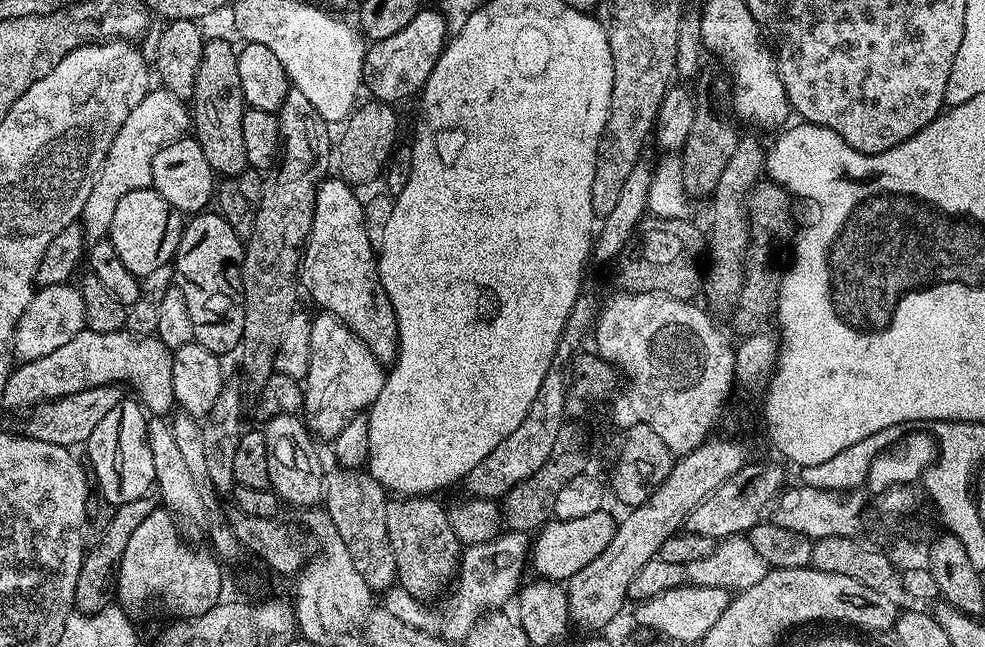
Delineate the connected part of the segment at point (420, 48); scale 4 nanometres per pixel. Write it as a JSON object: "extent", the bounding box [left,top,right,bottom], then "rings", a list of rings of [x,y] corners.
{"extent":[364,6,450,105],"rings":[[[428,6],[421,7],[414,18],[410,18],[410,26],[398,30],[398,34],[390,34],[390,38],[373,40],[367,45],[364,53],[364,84],[373,92],[377,101],[399,105],[399,100],[408,100],[417,95],[424,87],[426,78],[430,78],[430,70],[444,53],[444,46],[450,36],[448,23],[444,21],[443,11],[436,12]]]}

